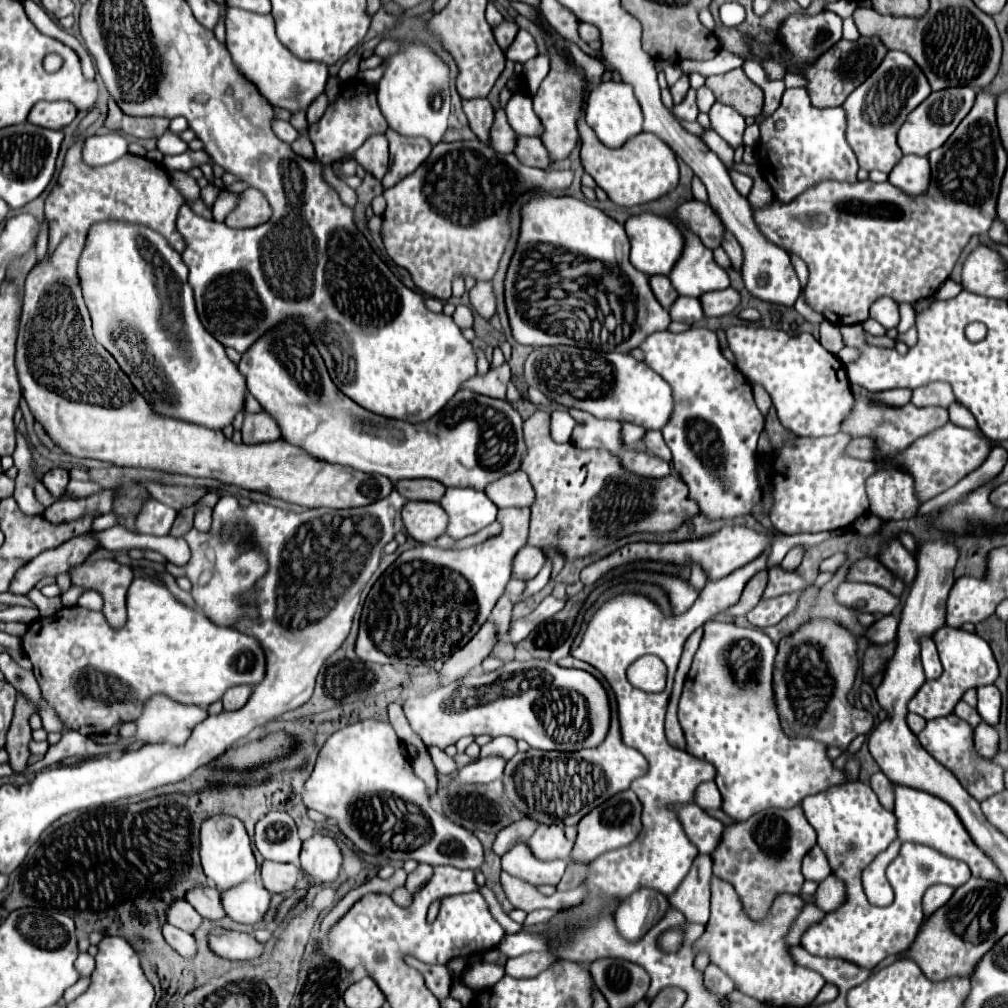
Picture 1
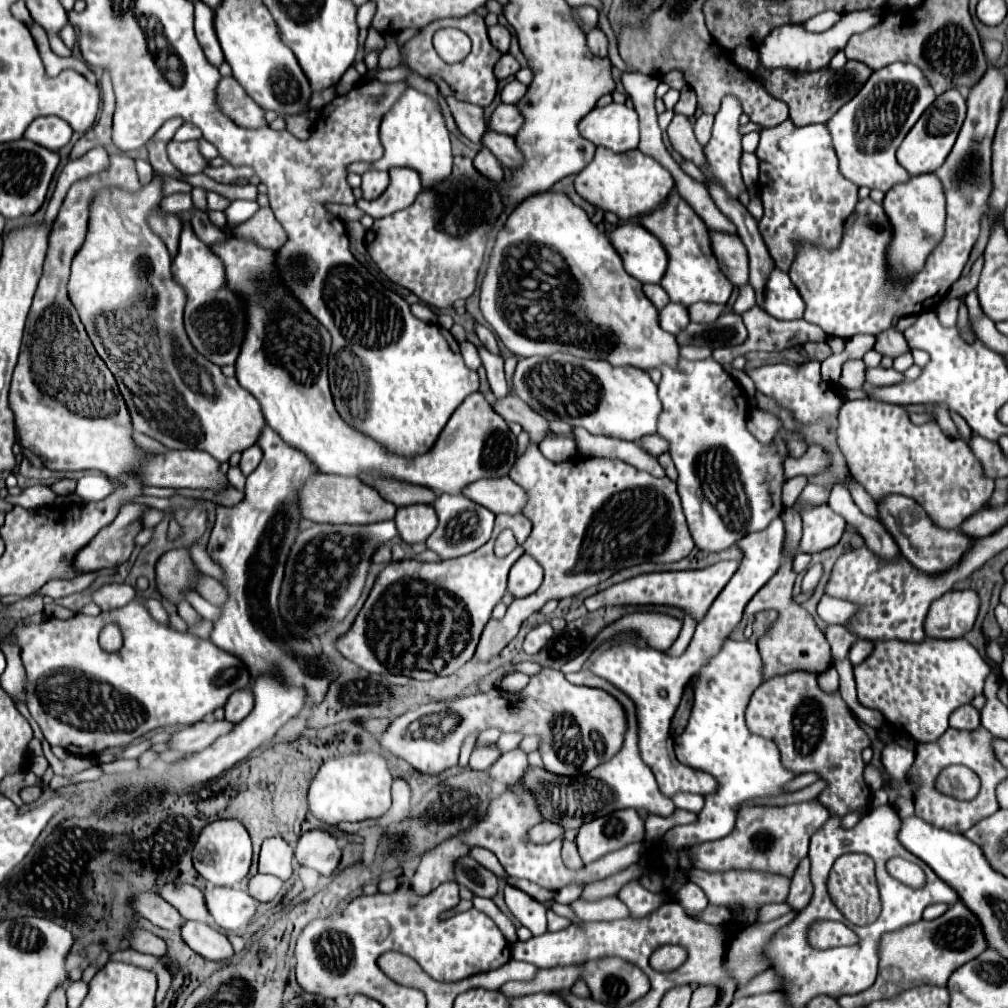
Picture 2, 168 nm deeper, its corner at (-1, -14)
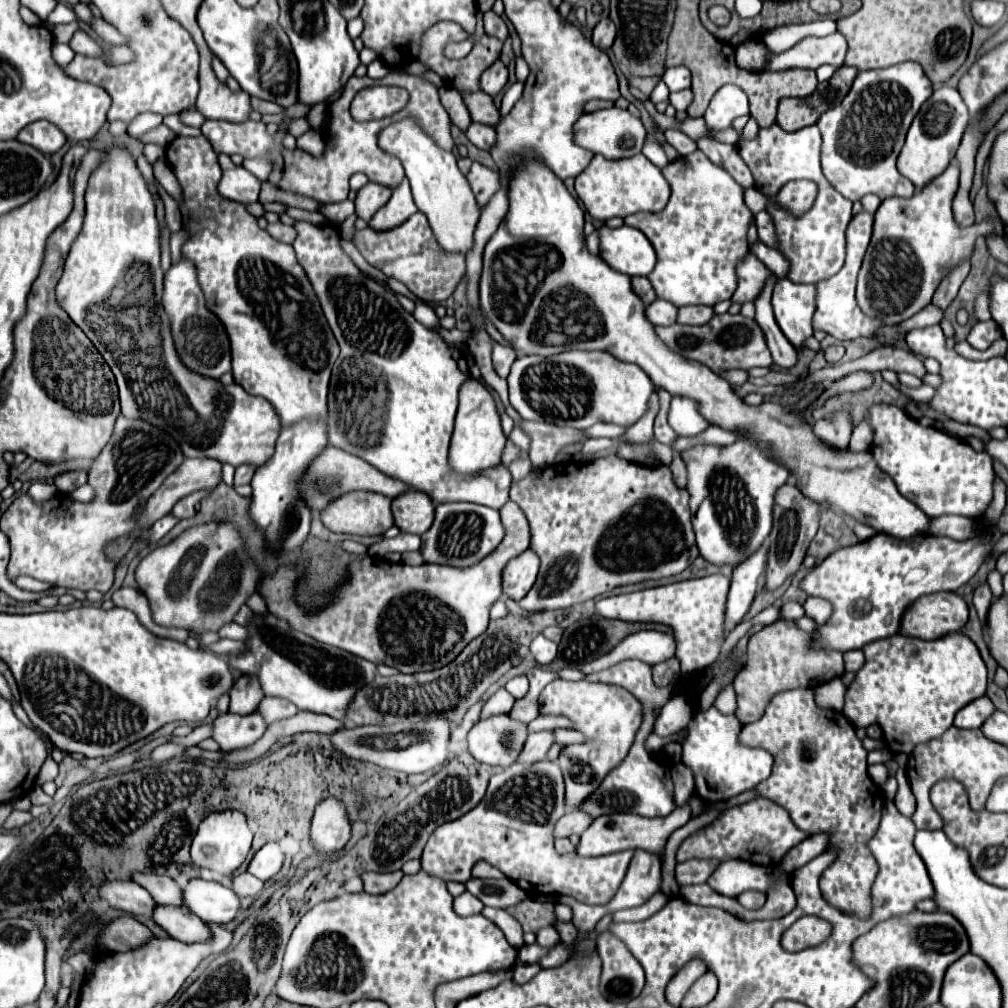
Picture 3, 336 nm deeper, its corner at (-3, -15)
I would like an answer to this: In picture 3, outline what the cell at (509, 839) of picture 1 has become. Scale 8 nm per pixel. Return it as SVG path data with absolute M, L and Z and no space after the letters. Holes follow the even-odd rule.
M566 812L558 824L556 824L556 830L554 830L554 836L556 838L564 838L564 836L572 836L572 834L582 834L594 820L586 814L586 812Z

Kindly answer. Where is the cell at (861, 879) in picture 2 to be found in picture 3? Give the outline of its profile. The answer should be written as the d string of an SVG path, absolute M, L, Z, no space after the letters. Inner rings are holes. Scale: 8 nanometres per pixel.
M796 688L796 690L788 690L788 692L776 694L776 696L770 700L770 704L768 704L764 716L762 716L758 722L746 724L746 726L740 730L740 744L750 746L750 748L754 748L754 746L756 746L756 748L764 748L764 750L768 750L768 752L774 756L772 776L770 776L764 784L758 784L758 786L754 788L754 790L758 792L758 796L768 798L768 800L772 800L772 802L778 802L782 808L786 808L786 810L790 812L794 824L796 824L802 832L806 832L808 836L820 834L820 832L822 832L822 834L828 834L828 848L830 848L830 850L836 850L836 860L834 860L834 862L822 872L822 876L820 876L820 890L822 890L824 898L826 898L830 904L834 904L836 908L844 910L844 912L850 912L850 914L852 914L852 910L854 910L854 912L858 912L856 916L860 916L860 918L870 916L872 912L871 887L876 879L876 874L878 874L878 864L876 864L876 858L872 856L872 852L870 852L870 848L868 848L868 840L872 840L872 836L876 834L876 828L878 828L878 824L880 824L880 816L882 816L882 808L884 808L884 794L882 794L880 786L870 780L870 776L868 776L868 772L866 772L866 768L868 768L868 764L866 764L866 754L868 754L868 752L864 750L862 742L856 738L854 728L844 726L844 724L838 726L838 722L832 718L830 712L820 710L820 708L816 706L816 702L814 702L814 692L812 692L812 688Z

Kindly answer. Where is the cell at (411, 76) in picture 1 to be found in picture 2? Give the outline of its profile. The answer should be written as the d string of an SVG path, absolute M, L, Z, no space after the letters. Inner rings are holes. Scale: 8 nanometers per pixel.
M406 87L406 91L398 97L398 101L390 107L384 115L380 125L380 141L384 145L384 157L376 163L352 164L347 167L348 172L363 173L368 169L384 169L390 167L412 167L420 173L424 187L430 187L452 171L452 151L450 151L450 133L446 129L446 121L442 109L434 97L422 93L414 87Z

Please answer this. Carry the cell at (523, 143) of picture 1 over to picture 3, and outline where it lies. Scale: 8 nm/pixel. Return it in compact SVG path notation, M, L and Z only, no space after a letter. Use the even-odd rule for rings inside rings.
M472 122L472 124L468 126L466 136L468 136L468 140L470 140L474 146L478 146L478 148L482 148L482 150L490 150L490 146L496 142L496 132L494 132L494 128L488 126L488 124L476 124L476 122Z

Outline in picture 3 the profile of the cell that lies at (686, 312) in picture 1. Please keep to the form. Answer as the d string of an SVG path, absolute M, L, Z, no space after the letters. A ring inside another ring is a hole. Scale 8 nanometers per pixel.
M654 300L644 308L644 314L654 326L672 326L676 322L678 308L666 300Z

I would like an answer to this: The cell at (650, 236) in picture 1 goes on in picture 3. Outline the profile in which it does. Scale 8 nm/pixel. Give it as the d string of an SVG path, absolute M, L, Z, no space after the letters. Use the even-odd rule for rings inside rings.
M632 226L598 228L600 256L604 262L628 276L648 276L656 266L656 252L648 238Z

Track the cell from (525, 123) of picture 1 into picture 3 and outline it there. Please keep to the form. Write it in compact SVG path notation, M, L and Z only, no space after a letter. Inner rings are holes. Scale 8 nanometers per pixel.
M462 92L462 100L472 116L474 122L496 126L500 120L500 114L492 102L492 98L484 92Z

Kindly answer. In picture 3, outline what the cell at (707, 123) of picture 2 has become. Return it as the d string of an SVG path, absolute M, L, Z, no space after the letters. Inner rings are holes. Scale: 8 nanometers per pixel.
M702 138L698 140L698 148L716 162L716 166L722 166L742 188L750 188L754 186L754 178L748 170L748 166L744 164L744 160L740 158L736 146L730 144L720 144L716 140L710 138Z

